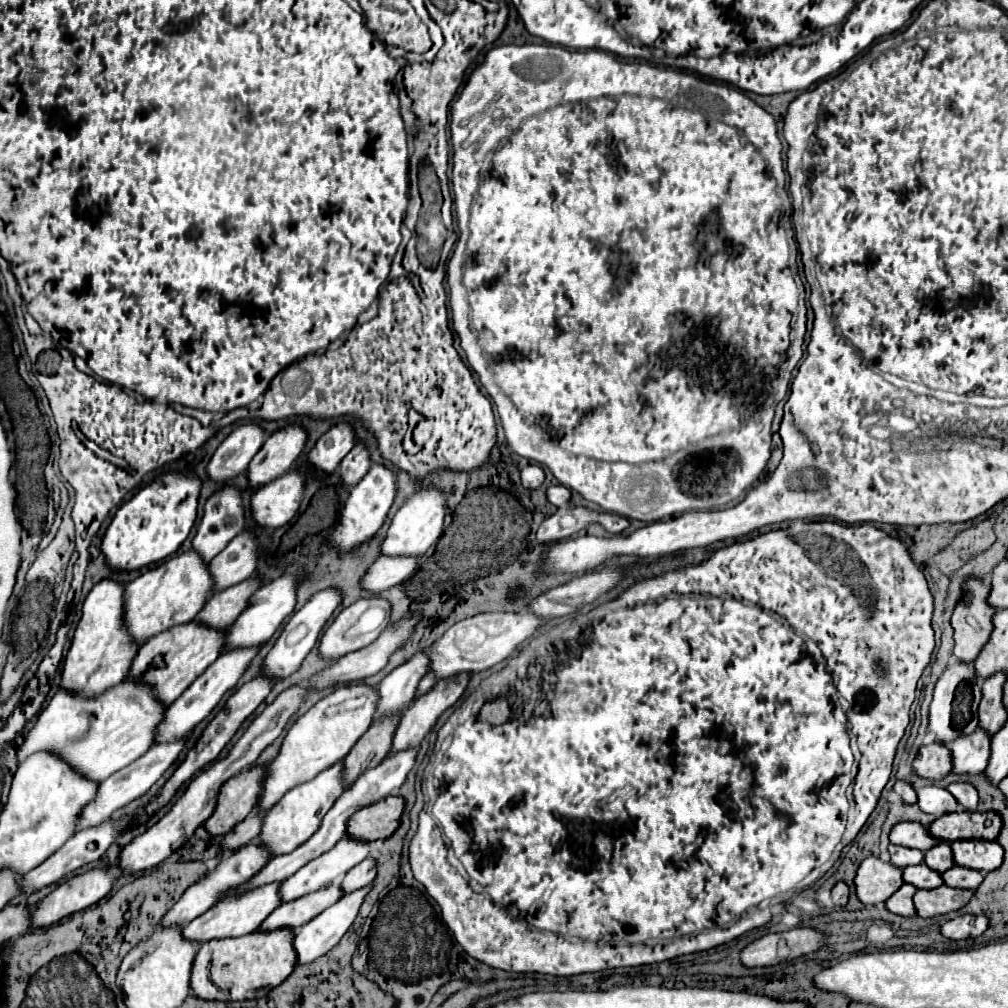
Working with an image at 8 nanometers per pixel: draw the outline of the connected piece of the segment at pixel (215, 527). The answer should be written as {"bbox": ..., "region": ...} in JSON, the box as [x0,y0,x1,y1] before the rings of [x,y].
{"bbox":[193,486,243,562],"region":[[[231,486],[217,490],[205,504],[205,514],[193,538],[193,550],[209,562],[217,556],[237,534],[243,532],[243,504],[241,494]]]}

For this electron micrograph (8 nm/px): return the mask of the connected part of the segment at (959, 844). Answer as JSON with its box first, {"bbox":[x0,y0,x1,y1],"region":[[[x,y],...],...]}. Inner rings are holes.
{"bbox":[949,840,1003,874],"region":[[[957,840],[949,844],[953,860],[961,868],[979,870],[983,874],[993,872],[1003,862],[1003,848],[997,842],[987,840]]]}

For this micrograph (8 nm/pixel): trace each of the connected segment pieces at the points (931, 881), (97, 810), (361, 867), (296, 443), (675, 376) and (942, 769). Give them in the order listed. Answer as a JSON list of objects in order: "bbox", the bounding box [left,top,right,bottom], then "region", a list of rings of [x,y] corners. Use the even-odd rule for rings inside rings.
[{"bbox":[903,864,943,888],"region":[[[917,864],[917,866],[907,866],[903,870],[903,880],[907,884],[913,884],[915,888],[939,888],[943,884],[939,872],[933,872],[931,868],[927,868],[925,864]]]},{"bbox":[75,738,185,832],"region":[[[185,738],[169,742],[169,744],[153,746],[153,748],[149,748],[149,752],[145,752],[145,756],[141,756],[141,760],[135,760],[133,764],[121,768],[119,772],[115,772],[113,776],[109,776],[105,782],[101,782],[101,786],[97,790],[97,796],[81,810],[81,814],[77,818],[77,824],[75,824],[75,832],[81,832],[85,828],[93,828],[93,826],[105,822],[115,810],[119,810],[125,804],[137,800],[139,796],[143,796],[161,778],[161,774],[177,760],[179,752],[183,750],[183,744],[185,744]]]},{"bbox":[341,858,377,894],"region":[[[367,858],[363,860],[361,864],[357,864],[355,868],[351,868],[345,876],[345,880],[341,882],[341,890],[343,894],[349,894],[349,892],[355,892],[355,890],[361,890],[365,886],[369,886],[373,882],[377,874],[377,868],[375,868],[375,862],[373,858]]]},{"bbox":[247,426,307,490],"region":[[[287,426],[267,438],[247,466],[249,488],[257,490],[259,486],[265,486],[271,480],[277,480],[279,476],[289,472],[299,458],[305,440],[307,434],[299,426]]]},{"bbox":[447,44,807,522],"region":[[[507,44],[491,48],[485,56],[485,62],[473,70],[459,100],[450,110],[449,132],[450,144],[453,146],[451,184],[455,194],[455,212],[460,234],[453,256],[447,264],[453,330],[457,332],[461,348],[467,354],[469,368],[479,376],[481,386],[487,390],[497,406],[509,446],[519,456],[531,458],[534,462],[547,466],[563,486],[573,488],[585,500],[595,502],[603,510],[641,522],[655,522],[659,518],[685,514],[689,510],[715,510],[733,502],[745,490],[749,490],[753,482],[759,480],[771,456],[771,420],[777,402],[781,402],[789,390],[793,370],[803,354],[801,344],[807,330],[807,296],[798,272],[795,230],[790,220],[787,220],[792,213],[792,205],[785,188],[783,146],[777,136],[775,118],[739,90],[691,72],[669,68],[663,70],[639,62],[624,62],[609,52],[597,49],[567,50],[547,44]],[[567,60],[613,60],[613,66],[567,66]]]},{"bbox":[913,742,951,780],"region":[[[937,742],[921,746],[917,760],[913,762],[913,772],[927,780],[941,780],[951,772],[951,752]]]}]

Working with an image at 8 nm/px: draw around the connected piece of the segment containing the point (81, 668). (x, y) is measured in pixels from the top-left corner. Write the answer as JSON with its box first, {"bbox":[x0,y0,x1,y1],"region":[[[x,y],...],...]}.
{"bbox":[59,580,139,698],"region":[[[111,580],[99,582],[89,592],[83,604],[83,616],[77,624],[77,630],[71,640],[71,648],[65,656],[59,688],[75,692],[77,696],[83,698],[89,696],[93,698],[93,696],[101,696],[103,692],[117,686],[125,678],[127,668],[131,666],[131,660],[139,648],[131,644],[131,638],[125,632],[125,624],[121,618],[123,614],[121,600],[123,600],[123,586]]]}

